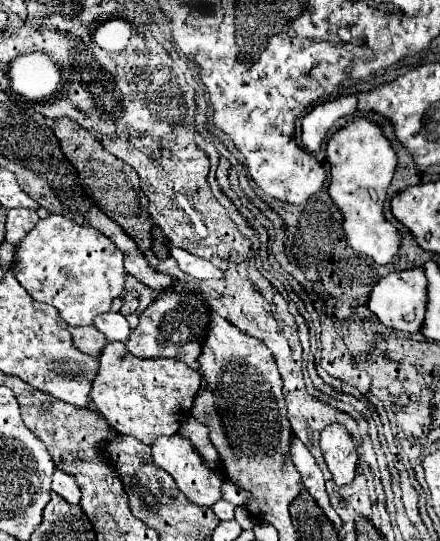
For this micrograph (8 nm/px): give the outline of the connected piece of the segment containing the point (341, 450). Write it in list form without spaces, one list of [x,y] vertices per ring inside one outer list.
[[[332,423],[320,435],[320,449],[334,481],[338,485],[352,483],[358,463],[356,443],[352,435],[348,435],[340,423]]]

